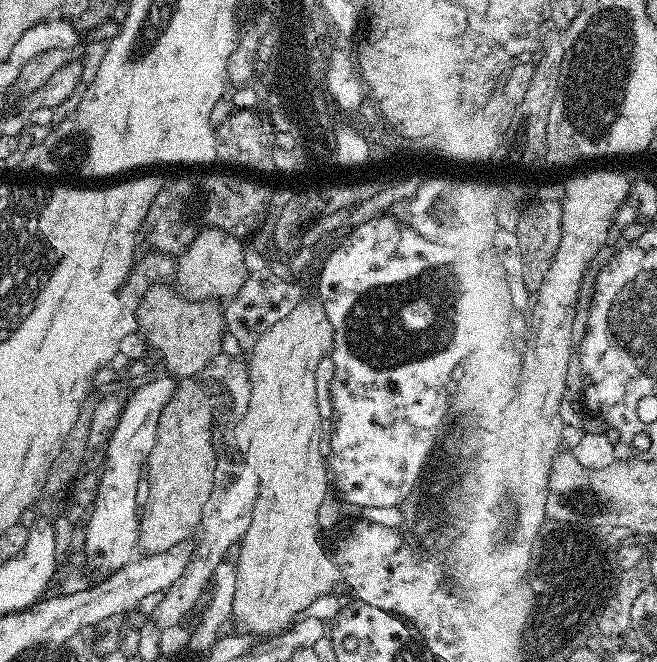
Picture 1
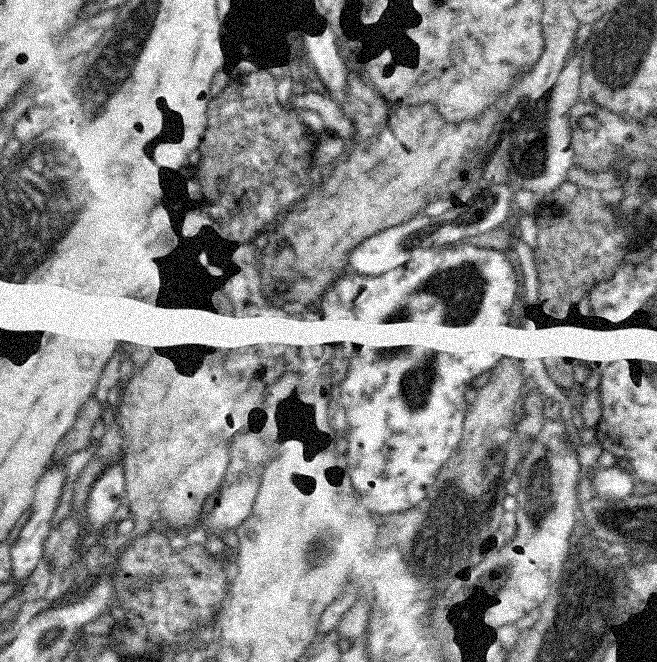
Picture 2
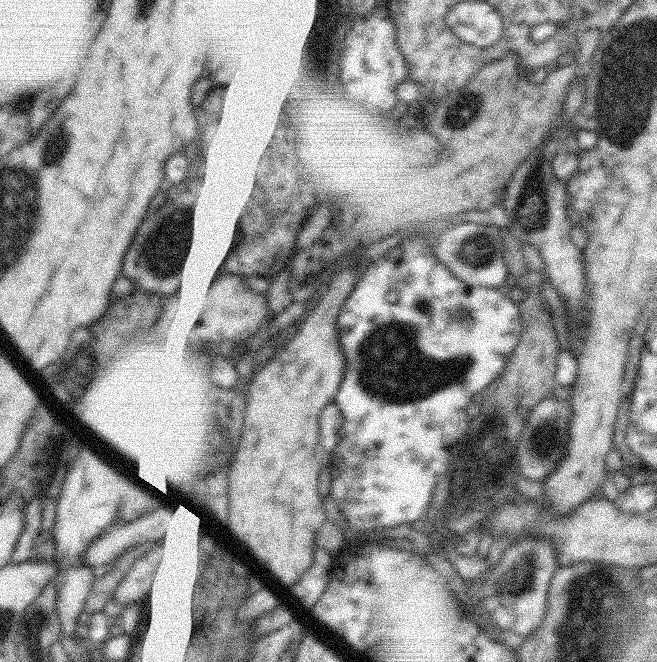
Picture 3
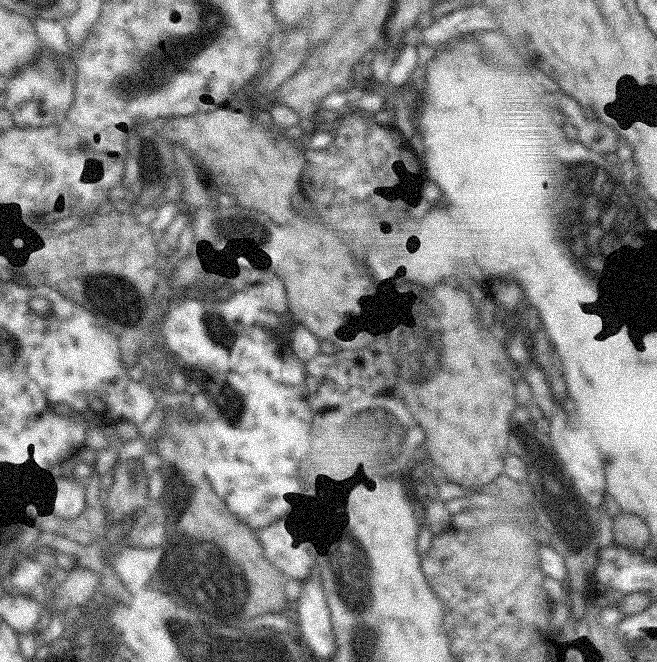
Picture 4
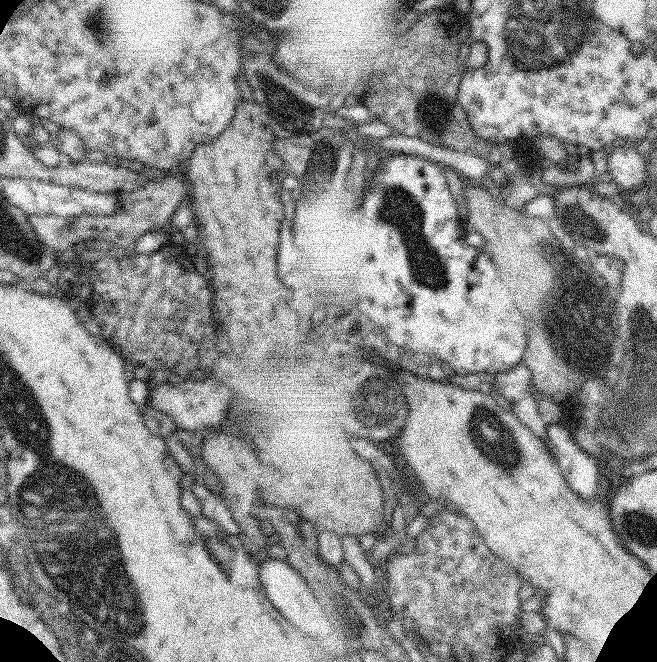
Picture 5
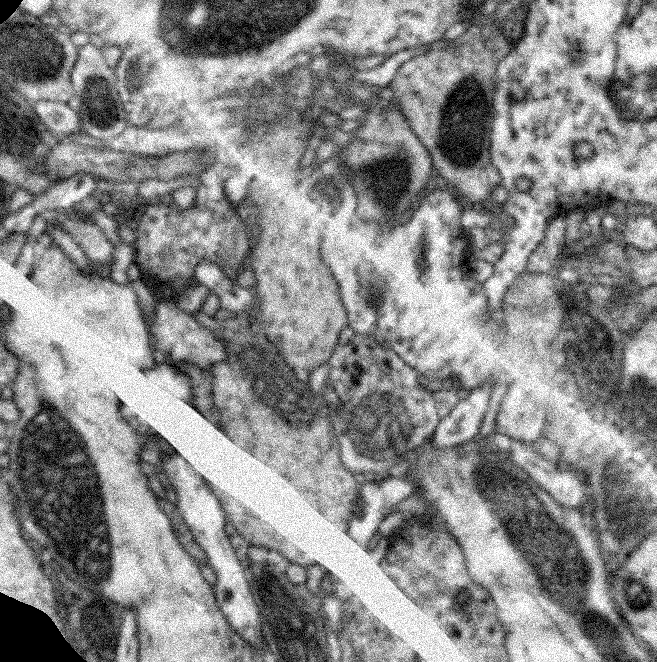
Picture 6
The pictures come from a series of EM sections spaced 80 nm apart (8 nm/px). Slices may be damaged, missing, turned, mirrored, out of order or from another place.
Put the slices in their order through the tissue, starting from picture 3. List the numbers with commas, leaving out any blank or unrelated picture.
3, 1, 2, 5, 4, 6

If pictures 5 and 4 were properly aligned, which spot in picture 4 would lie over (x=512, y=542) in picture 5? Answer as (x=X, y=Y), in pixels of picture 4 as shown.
(x=425, y=623)

